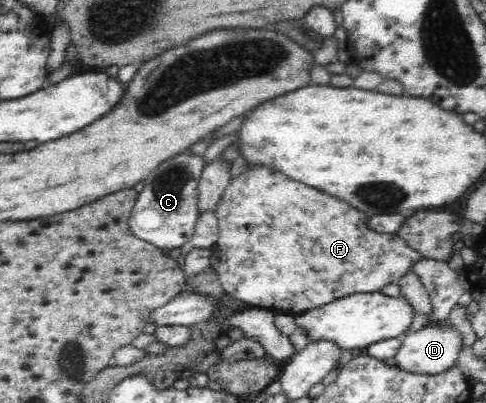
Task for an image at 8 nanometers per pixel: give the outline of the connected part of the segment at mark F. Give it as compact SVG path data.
M261 164L249 165L243 173L230 180L230 184L217 204L214 215L218 220L219 229L219 239L215 246L220 264L217 275L223 292L229 295L229 298L237 299L255 308L265 308L266 310L292 316L301 313L301 311L307 311L307 309L315 309L315 307L327 305L327 303L331 303L335 299L345 298L349 295L381 292L381 289L386 285L390 283L396 284L401 277L408 273L407 271L409 271L409 267L413 263L417 263L417 261L422 259L421 255L407 247L407 243L397 237L397 234L376 233L372 229L368 229L368 223L366 223L368 216L361 211L356 211L355 208L341 203L339 199L335 199L331 195L325 195L325 193L321 193L321 191L317 191L313 187L307 187L307 185L297 183L297 181L291 181L283 173Z

